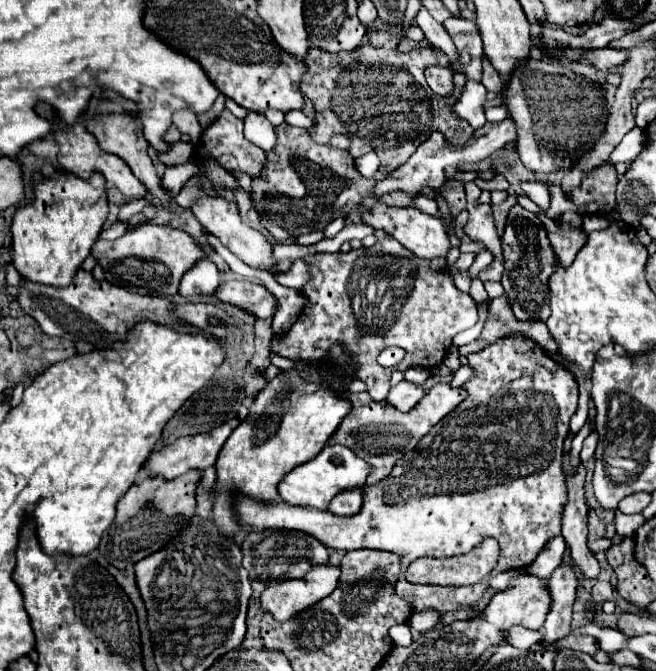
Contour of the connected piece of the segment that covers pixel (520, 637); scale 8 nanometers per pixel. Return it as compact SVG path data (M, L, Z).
M510 627L508 633L504 635L504 641L510 643L512 647L520 647L520 649L530 649L532 645L542 641L542 633L540 631L530 631L530 629L518 629L518 627Z

